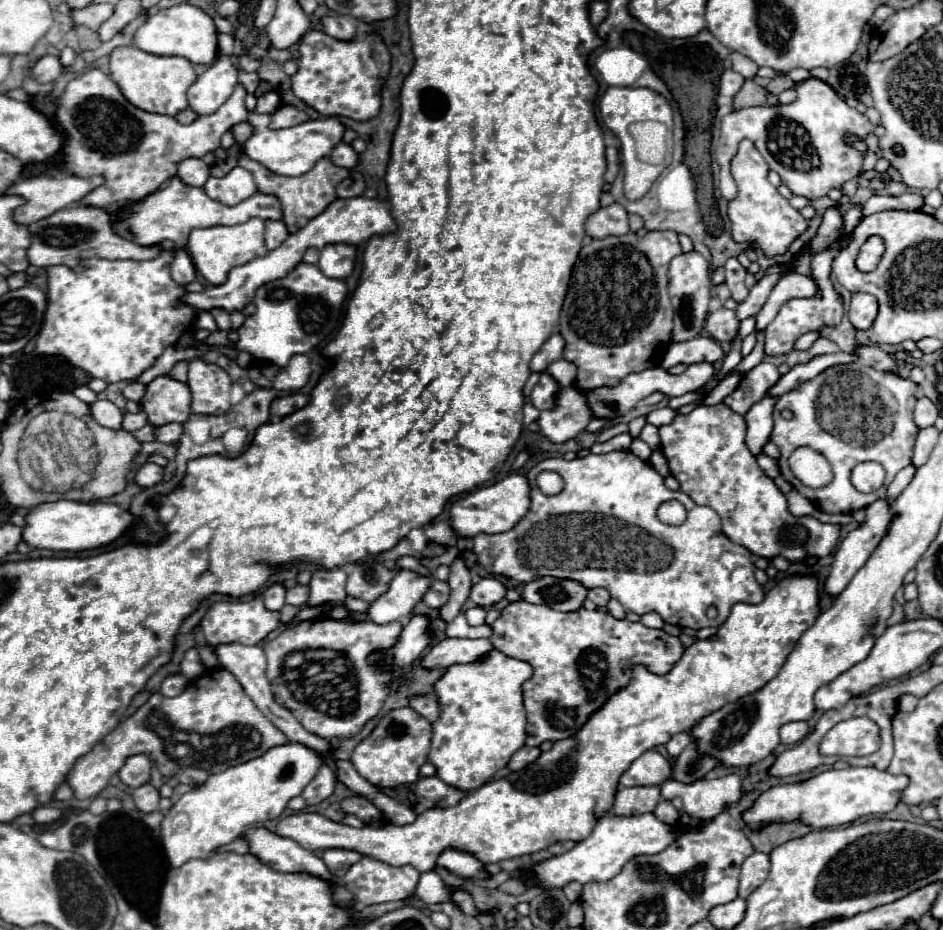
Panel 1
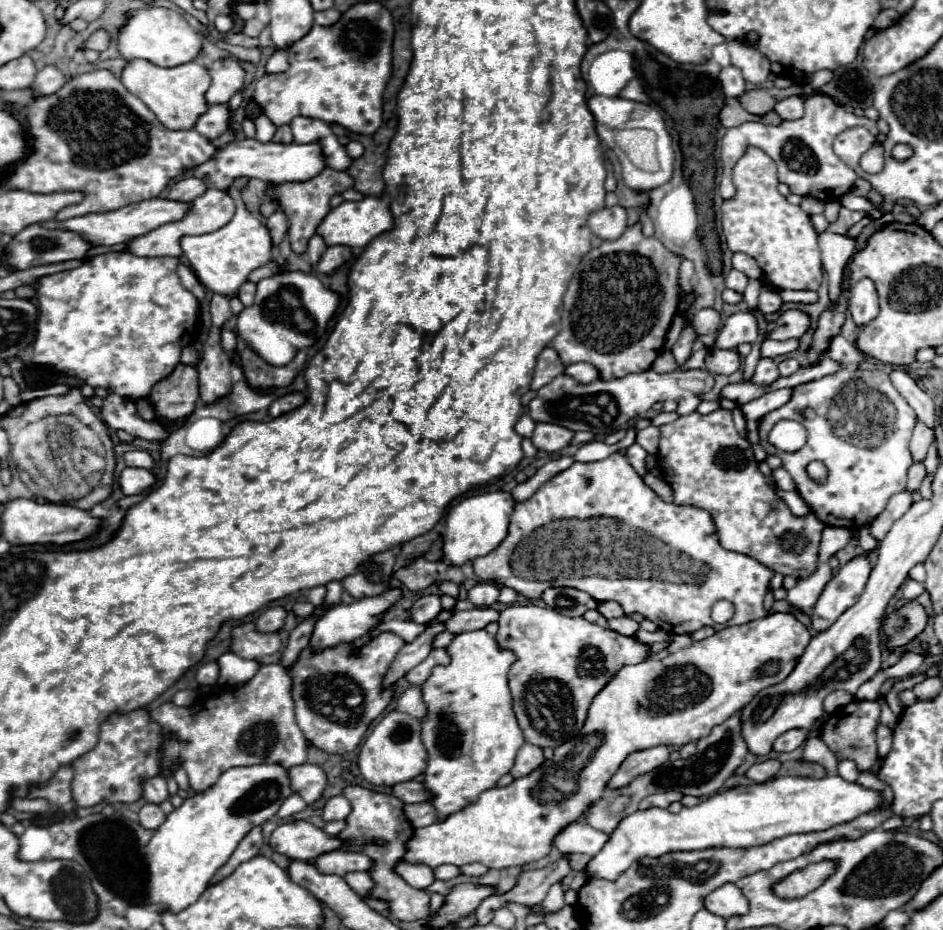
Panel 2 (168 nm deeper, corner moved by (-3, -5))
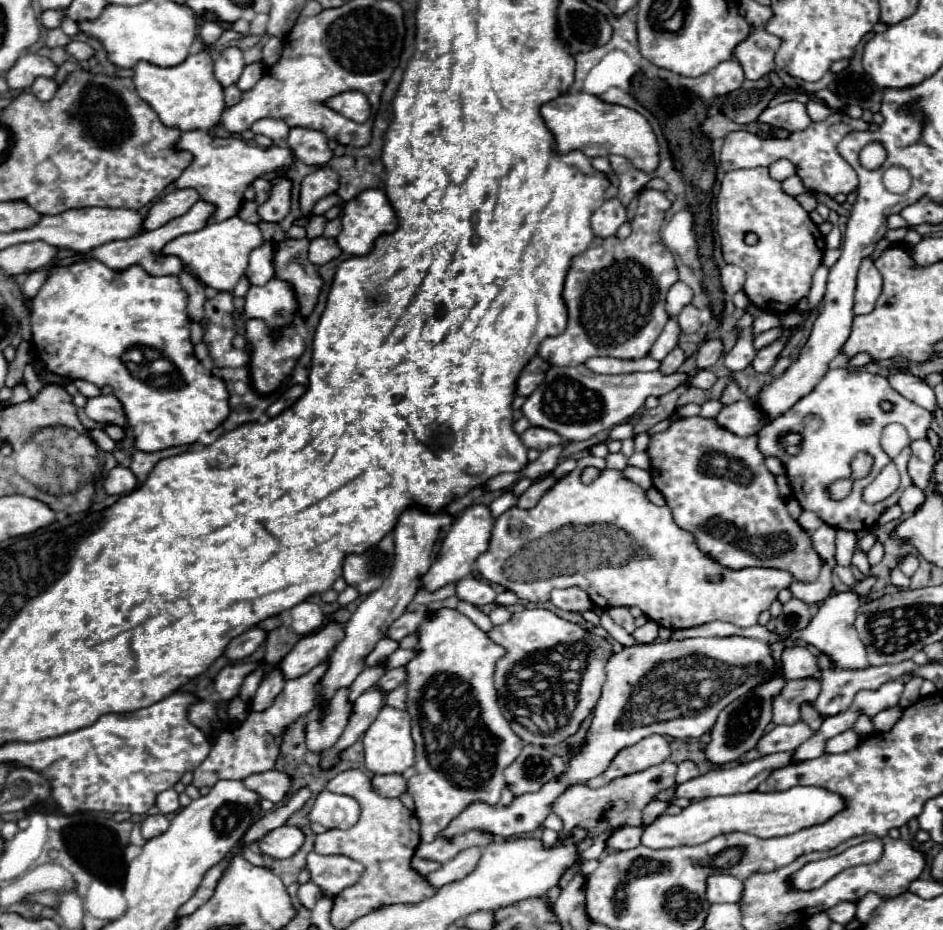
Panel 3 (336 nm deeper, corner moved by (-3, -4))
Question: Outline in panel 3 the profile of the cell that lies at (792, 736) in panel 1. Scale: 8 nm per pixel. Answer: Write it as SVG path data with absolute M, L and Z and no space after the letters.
M795 722L795 724L781 724L775 726L771 732L765 732L763 738L757 742L757 750L767 756L775 752L787 752L799 748L813 730L805 722Z

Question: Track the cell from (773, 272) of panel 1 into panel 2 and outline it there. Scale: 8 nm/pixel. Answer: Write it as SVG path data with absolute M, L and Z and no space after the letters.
M747 309L747 311L739 311L725 319L721 331L717 333L715 347L735 349L739 343L755 345L757 337L759 337L759 327L757 327L755 311Z

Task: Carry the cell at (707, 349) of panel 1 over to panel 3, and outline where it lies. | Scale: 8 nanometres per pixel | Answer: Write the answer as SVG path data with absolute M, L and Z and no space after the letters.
M746 311L738 320L740 336L737 338L735 346L725 354L725 366L727 366L731 372L735 372L735 370L745 370L745 368L753 362L753 358L755 358L755 354L757 354L757 350L755 350L755 346L753 346L753 340L755 340L752 332L753 323L753 316Z

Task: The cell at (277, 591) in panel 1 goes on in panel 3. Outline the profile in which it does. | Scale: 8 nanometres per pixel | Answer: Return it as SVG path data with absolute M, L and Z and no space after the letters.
M251 628L247 632L243 632L241 636L233 638L227 648L225 648L225 656L231 660L231 662L237 662L237 660L243 660L247 656L251 656L265 640L265 632L261 628Z

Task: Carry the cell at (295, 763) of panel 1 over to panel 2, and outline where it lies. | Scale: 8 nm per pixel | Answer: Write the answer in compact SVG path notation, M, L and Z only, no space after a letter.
M263 763L229 769L213 787L185 799L147 845L149 907L155 911L181 911L195 903L207 889L215 871L227 863L239 841L253 827L269 821L289 795L293 795L289 769L279 763Z

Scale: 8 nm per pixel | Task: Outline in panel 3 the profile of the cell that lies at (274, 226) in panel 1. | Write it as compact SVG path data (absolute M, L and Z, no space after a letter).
M277 176L271 180L271 194L267 202L257 206L257 214L265 222L281 222L291 208L291 188L293 182L287 176Z

